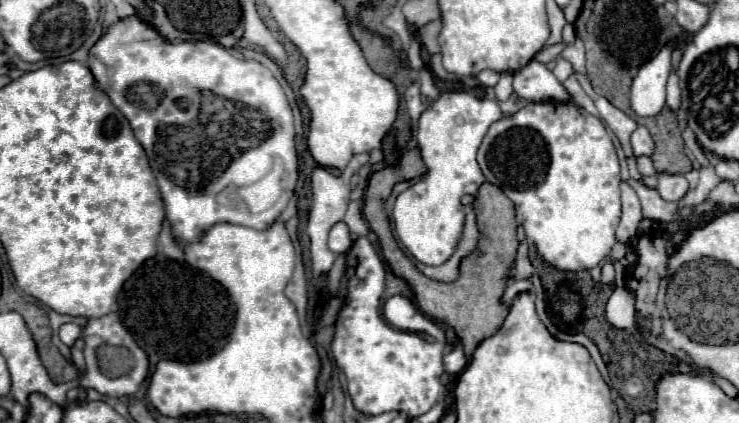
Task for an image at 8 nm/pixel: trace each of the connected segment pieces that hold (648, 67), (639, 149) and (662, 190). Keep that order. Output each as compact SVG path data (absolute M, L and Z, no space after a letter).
M670 38L662 50L640 68L632 82L630 106L638 116L654 116L662 110L666 100L666 78L670 72L670 54L674 38Z
M638 126L638 130L632 134L632 150L634 150L634 156L654 154L654 140L644 126Z
M658 174L656 190L666 202L680 202L690 186L682 174Z

